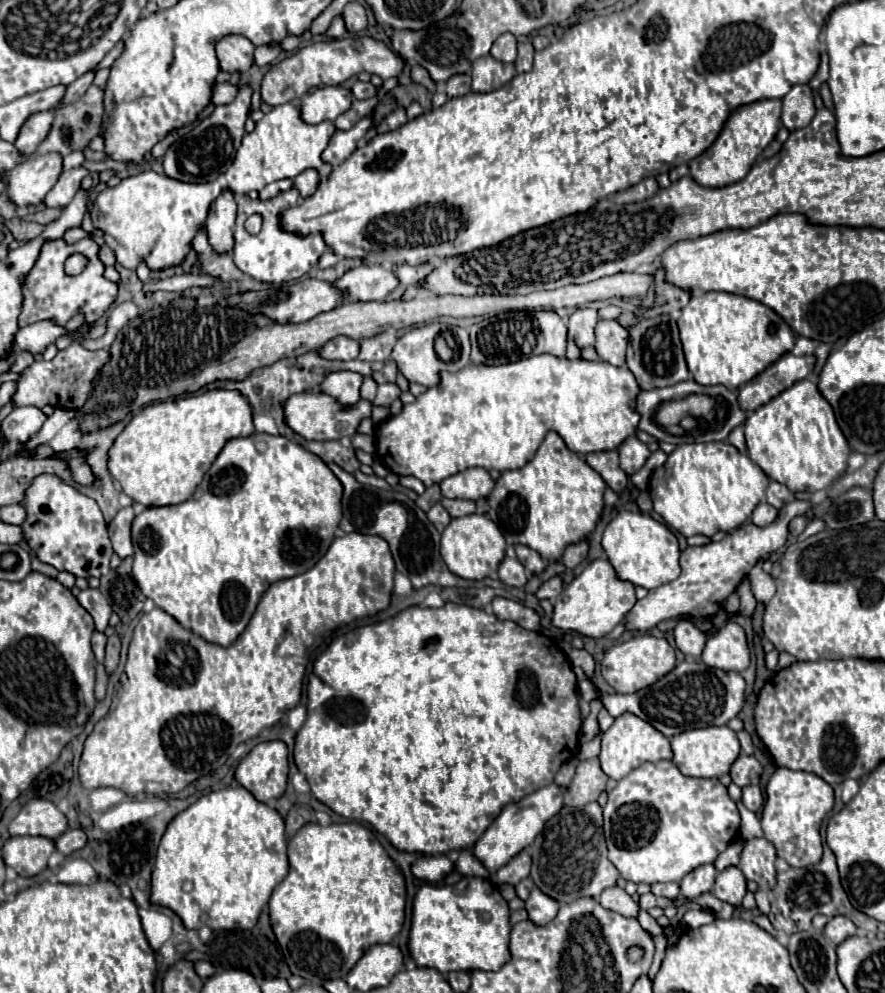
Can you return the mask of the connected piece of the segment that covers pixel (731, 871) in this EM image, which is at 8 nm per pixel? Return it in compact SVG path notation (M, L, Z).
M725 868L723 872L717 874L715 886L713 886L713 896L717 896L723 902L729 902L733 906L741 904L747 888L745 888L745 876L741 874L739 868Z

